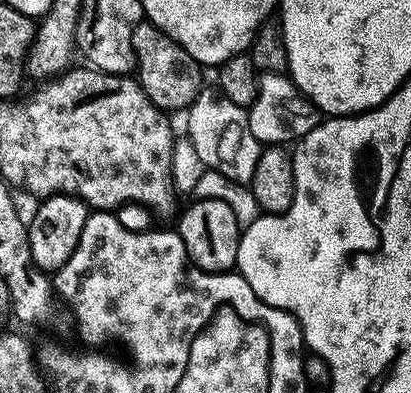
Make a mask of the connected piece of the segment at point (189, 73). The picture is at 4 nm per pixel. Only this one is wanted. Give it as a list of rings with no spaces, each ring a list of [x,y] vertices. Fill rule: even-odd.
[[[142,19],[135,27],[133,36],[133,50],[137,56],[135,66],[136,80],[140,81],[143,91],[160,109],[172,111],[172,109],[188,110],[189,106],[201,93],[202,66],[196,59],[187,55],[179,43],[175,43],[159,27],[155,27],[147,19]]]

